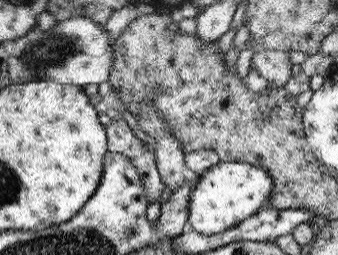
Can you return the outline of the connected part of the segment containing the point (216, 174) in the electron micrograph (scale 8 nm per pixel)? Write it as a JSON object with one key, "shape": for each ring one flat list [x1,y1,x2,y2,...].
{"shape":[[220,162,199,175,188,204,187,229,202,234,216,234,242,224,259,210,272,208,275,182,266,168,250,162]]}

